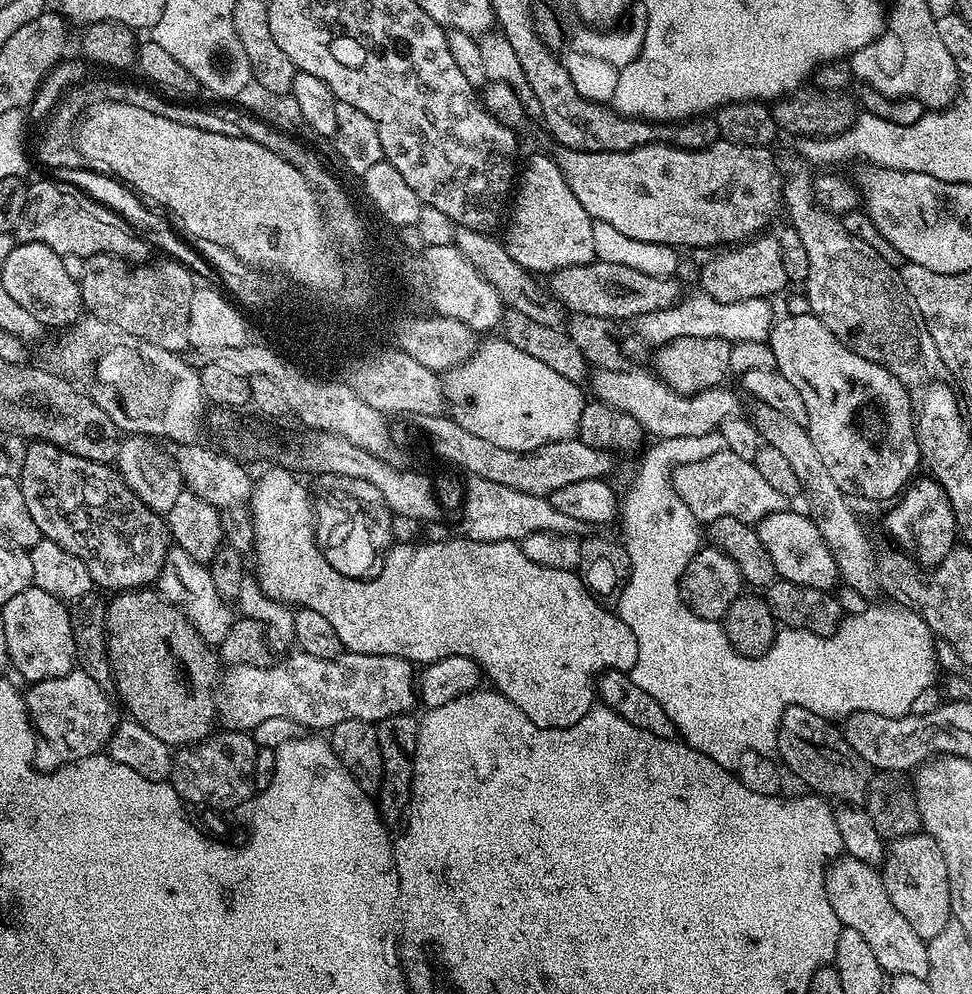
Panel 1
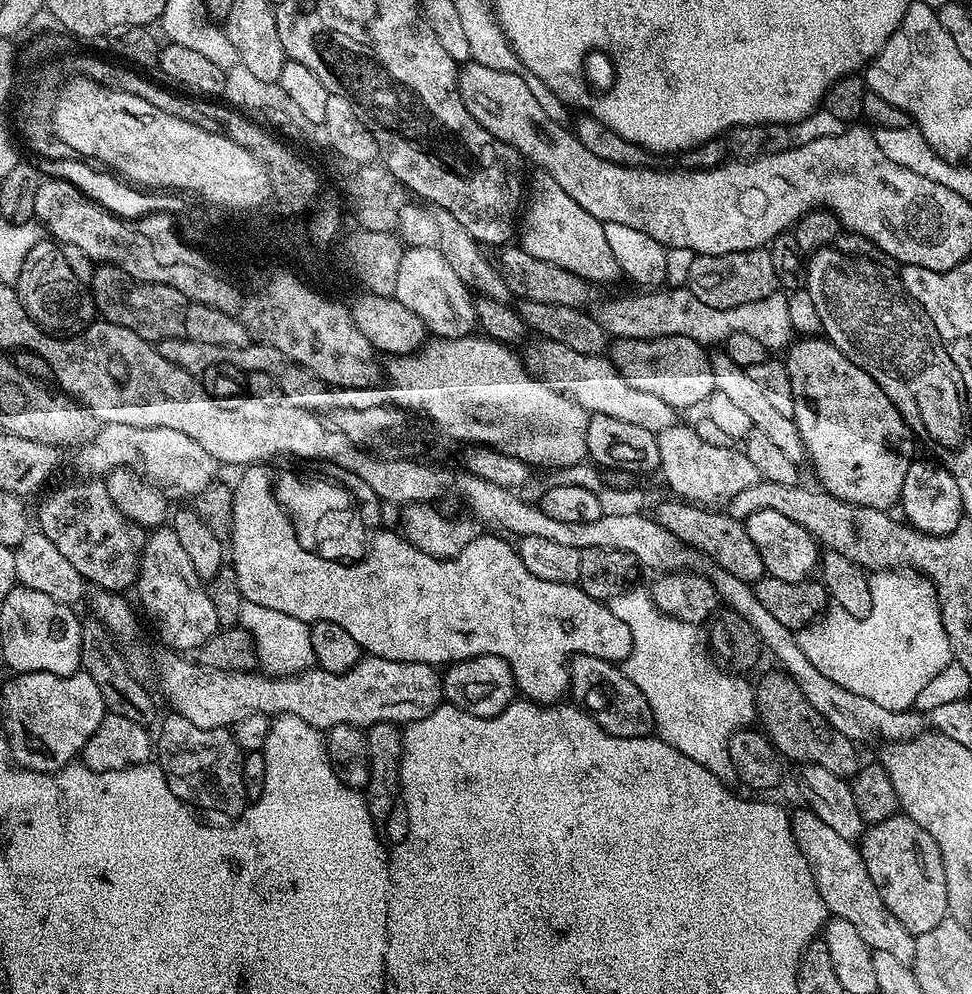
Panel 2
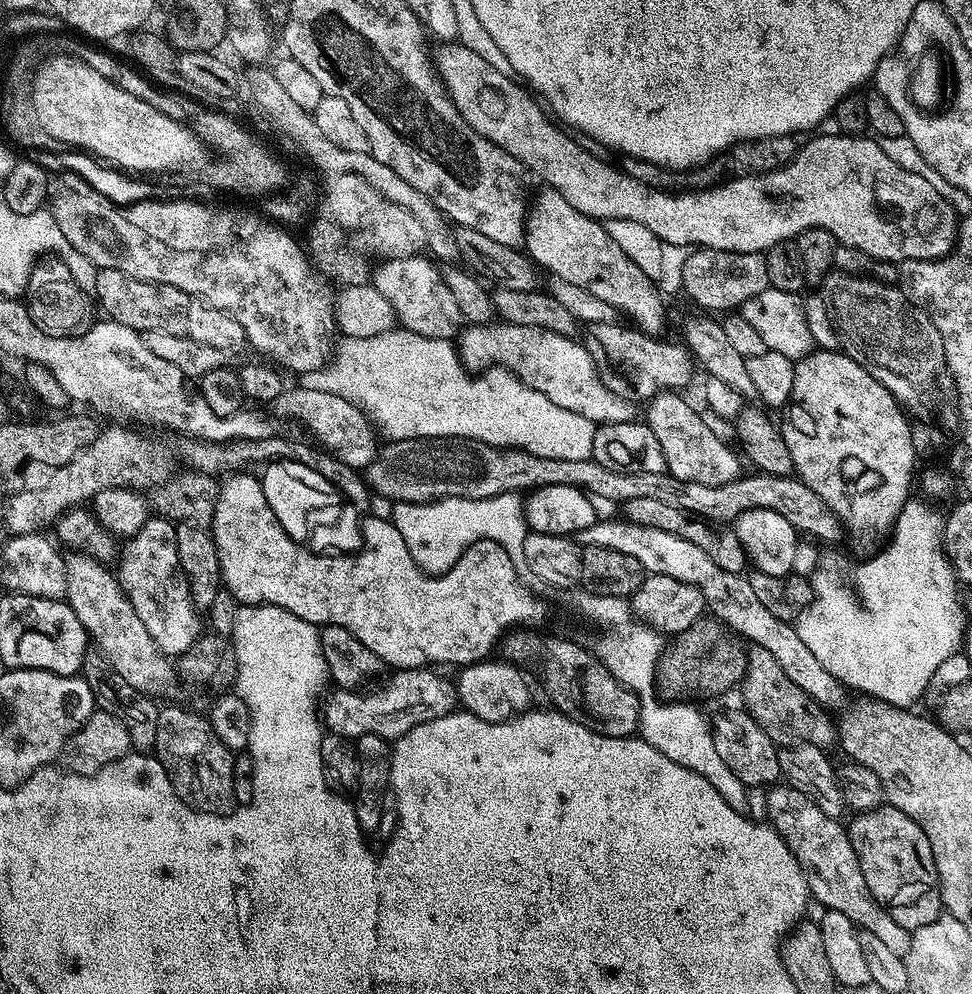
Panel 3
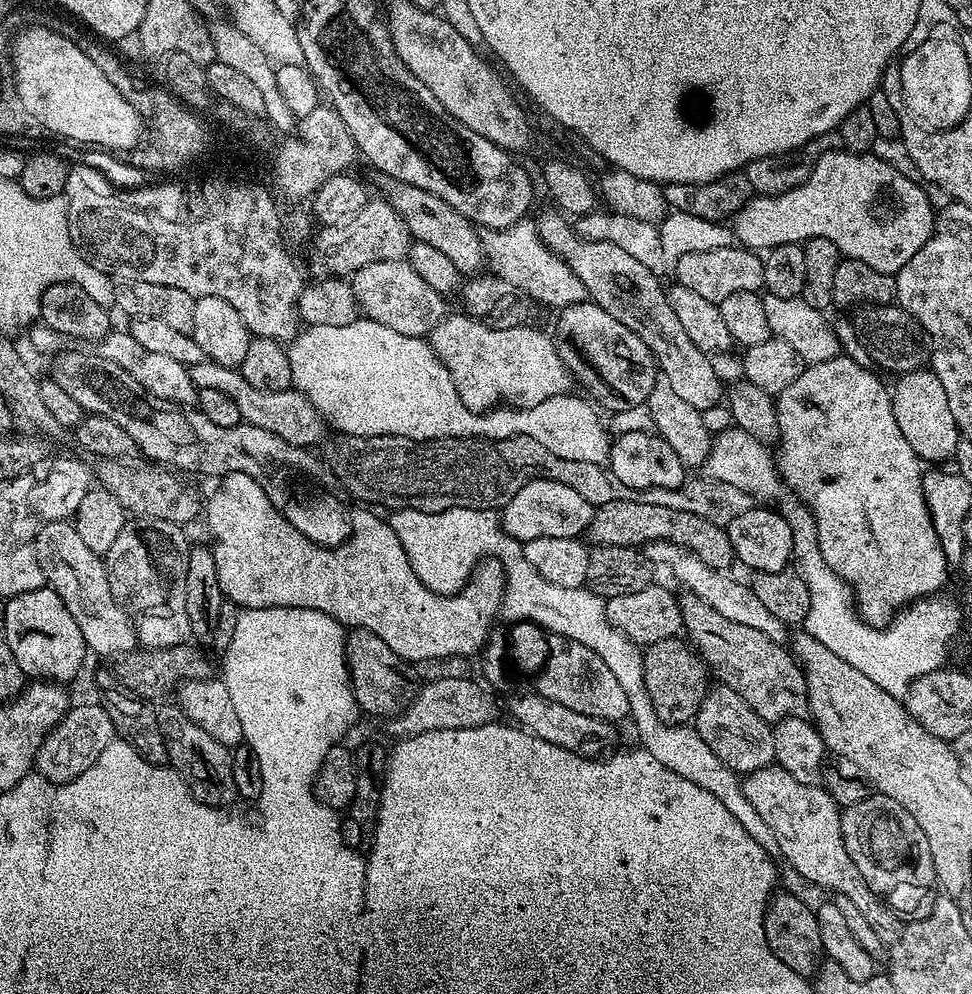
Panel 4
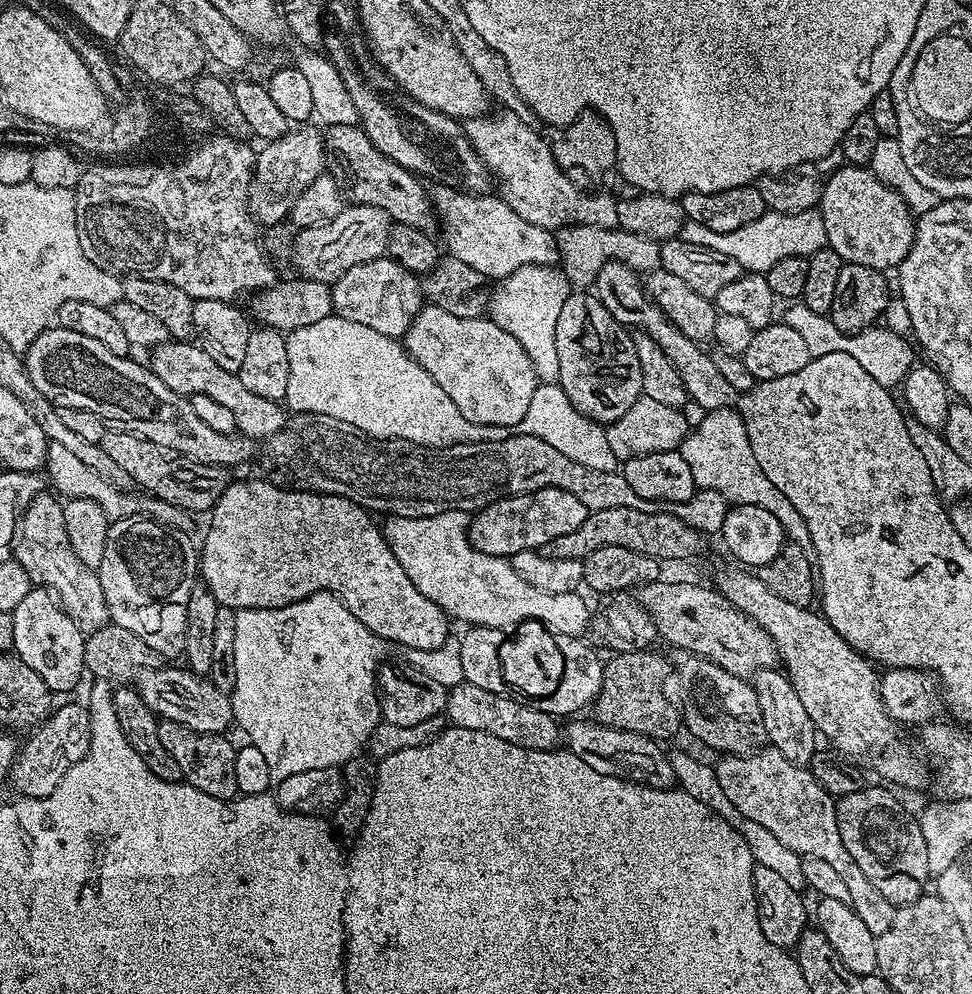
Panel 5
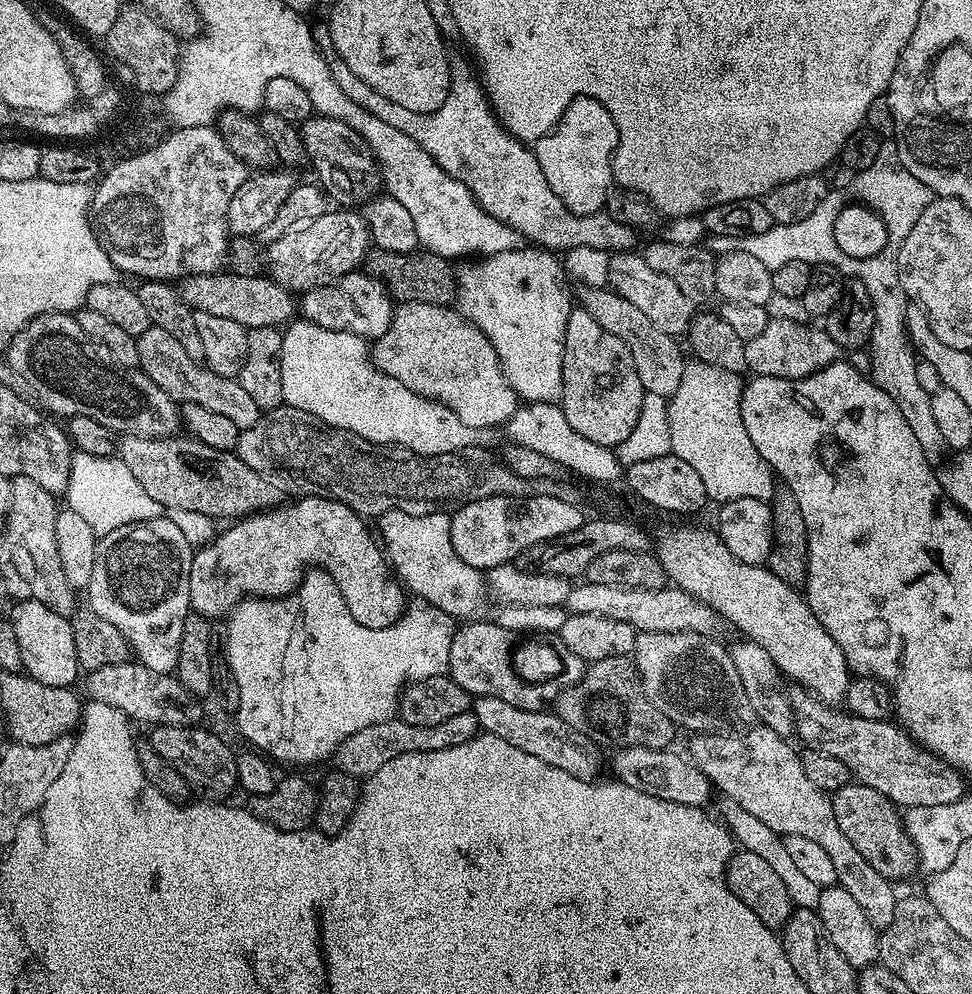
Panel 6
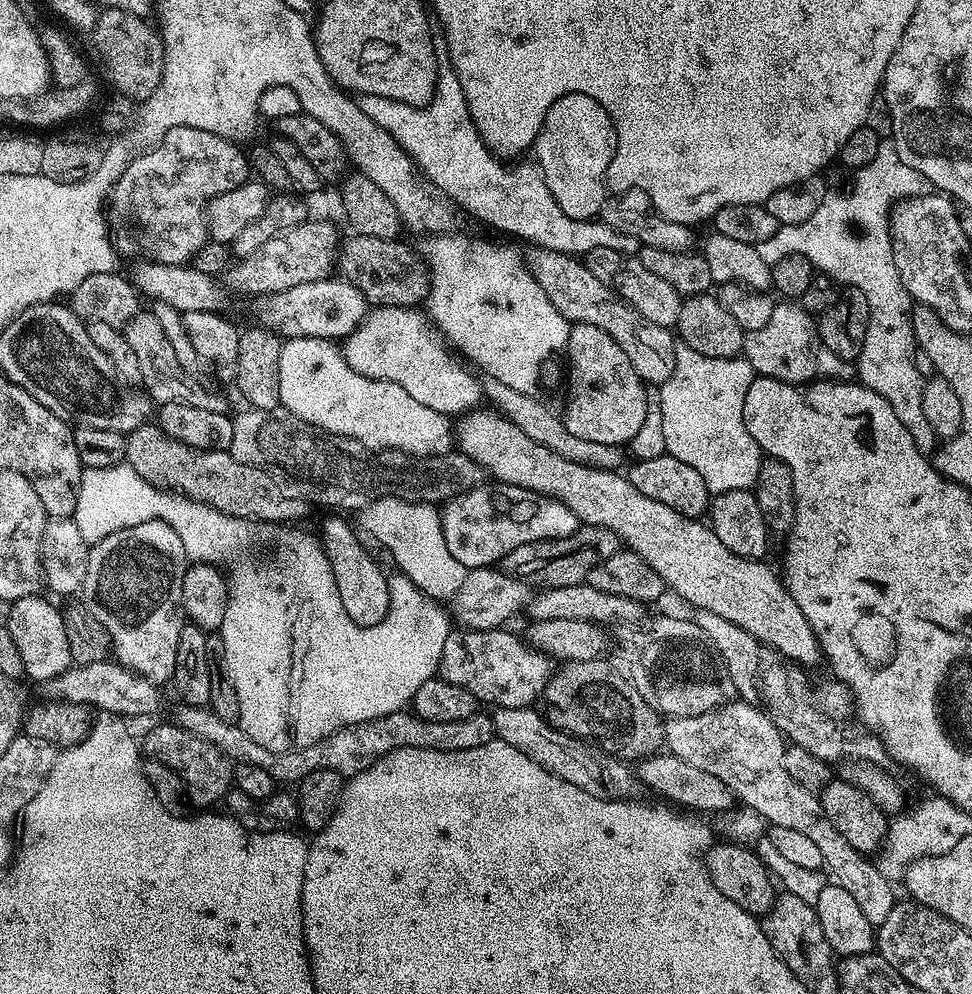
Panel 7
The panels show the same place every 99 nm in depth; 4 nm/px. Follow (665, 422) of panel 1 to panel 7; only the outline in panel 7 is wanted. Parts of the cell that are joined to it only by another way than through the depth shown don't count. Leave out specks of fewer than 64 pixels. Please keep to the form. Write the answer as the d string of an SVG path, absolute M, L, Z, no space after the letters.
M373 307L343 341L342 351L346 362L358 374L382 382L394 382L417 402L422 402L422 406L430 406L430 410L438 410L449 418L481 403L481 381L475 380L467 372L469 369L441 343L429 317L416 308Z

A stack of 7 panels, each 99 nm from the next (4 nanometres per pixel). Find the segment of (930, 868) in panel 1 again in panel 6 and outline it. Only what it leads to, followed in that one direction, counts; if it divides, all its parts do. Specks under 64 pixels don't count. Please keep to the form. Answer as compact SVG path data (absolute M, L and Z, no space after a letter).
M849 782L842 790L831 793L834 818L838 818L838 830L854 842L854 850L870 862L878 874L887 880L899 882L918 868L918 857L914 842L904 829L902 812L897 805L886 799L878 790L859 782Z

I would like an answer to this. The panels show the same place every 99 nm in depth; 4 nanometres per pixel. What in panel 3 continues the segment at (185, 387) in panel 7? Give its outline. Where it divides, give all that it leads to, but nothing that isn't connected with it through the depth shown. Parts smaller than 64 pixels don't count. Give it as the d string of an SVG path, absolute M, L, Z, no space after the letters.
M288 386L277 400L271 401L270 408L273 408L282 419L293 420L294 423L301 424L323 451L335 456L346 466L364 470L376 457L378 433L373 428L371 420L358 406L354 406L351 400L338 398L338 394L326 394L326 390Z

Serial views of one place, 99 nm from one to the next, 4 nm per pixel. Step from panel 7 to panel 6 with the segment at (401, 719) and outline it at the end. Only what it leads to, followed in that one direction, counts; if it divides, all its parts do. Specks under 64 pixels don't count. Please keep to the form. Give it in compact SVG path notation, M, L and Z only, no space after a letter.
M466 711L449 718L447 722L438 722L438 726L410 726L410 722L393 718L386 722L374 722L354 734L350 734L336 747L334 753L335 767L341 772L357 778L372 776L390 758L398 758L398 754L418 754L433 752L460 746L462 742L470 742L470 738L478 735L476 715Z

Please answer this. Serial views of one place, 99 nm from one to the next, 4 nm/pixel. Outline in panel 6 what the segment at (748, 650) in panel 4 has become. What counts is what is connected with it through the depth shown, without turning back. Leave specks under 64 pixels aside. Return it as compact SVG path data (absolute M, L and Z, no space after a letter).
M587 582L573 583L570 594L566 594L563 607L569 613L602 614L626 622L637 633L641 632L697 632L712 636L715 628L722 624L715 610L706 606L698 598L686 594L675 586L662 588L623 588L622 586L602 586Z

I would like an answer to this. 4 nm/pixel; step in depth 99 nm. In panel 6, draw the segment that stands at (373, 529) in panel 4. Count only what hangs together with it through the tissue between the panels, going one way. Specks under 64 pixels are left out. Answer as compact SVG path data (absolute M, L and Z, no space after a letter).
M302 496L293 499L292 504L281 502L263 512L229 523L224 533L213 535L207 544L197 547L190 562L190 608L197 616L206 616L216 622L227 617L232 609L245 598L279 598L289 596L304 581L305 572L323 568L334 578L342 590L348 609L358 622L368 628L385 628L397 624L406 607L405 589L394 575L386 553L377 537L367 528L365 517L350 506L327 496Z

